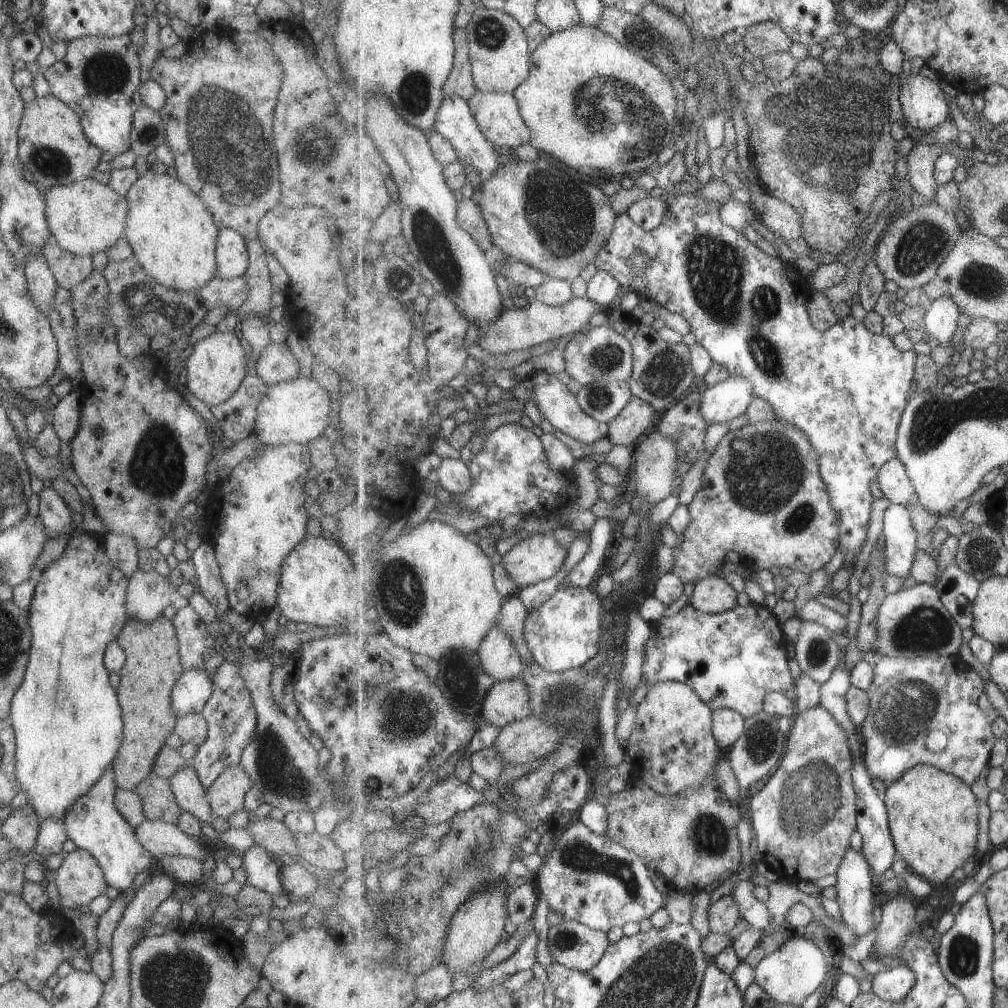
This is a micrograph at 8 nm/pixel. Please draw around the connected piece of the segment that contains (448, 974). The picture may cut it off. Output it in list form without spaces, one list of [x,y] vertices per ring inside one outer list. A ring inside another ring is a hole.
[[[438,964],[431,970],[418,975],[416,986],[418,998],[430,1004],[447,998],[454,991],[455,977],[456,975],[445,964]]]

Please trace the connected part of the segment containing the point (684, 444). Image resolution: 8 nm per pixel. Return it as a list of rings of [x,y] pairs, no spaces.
[[[698,384],[685,398],[664,411],[657,432],[663,432],[667,438],[679,440],[679,458],[681,463],[694,465],[704,448],[703,440],[709,424],[703,418],[703,390]]]

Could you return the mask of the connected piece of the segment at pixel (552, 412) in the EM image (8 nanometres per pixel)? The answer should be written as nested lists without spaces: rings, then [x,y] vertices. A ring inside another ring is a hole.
[[[535,370],[530,374],[528,380],[533,385],[533,402],[540,415],[551,424],[554,429],[562,431],[567,436],[591,446],[603,438],[608,438],[610,425],[601,424],[585,414],[585,410],[579,406],[577,394],[573,394],[569,388],[555,375],[547,374],[544,370]]]

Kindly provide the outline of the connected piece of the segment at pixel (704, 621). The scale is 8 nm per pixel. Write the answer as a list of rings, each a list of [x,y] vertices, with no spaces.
[[[691,602],[673,616],[659,617],[649,625],[650,637],[644,646],[641,675],[651,686],[663,680],[679,680],[691,686],[713,710],[731,708],[738,710],[745,718],[764,710],[769,693],[783,692],[791,700],[796,700],[798,696],[796,679],[789,668],[787,642],[781,624],[777,622],[773,612],[760,604],[737,605],[727,612],[707,614],[697,610]]]

